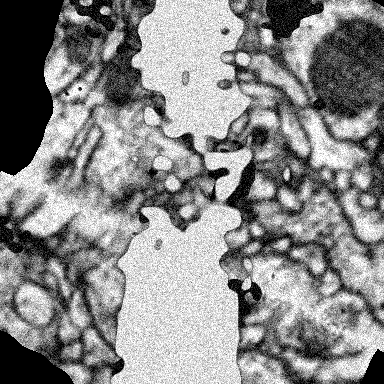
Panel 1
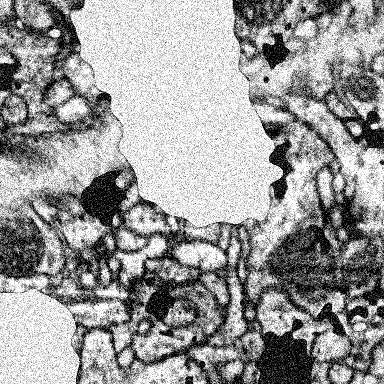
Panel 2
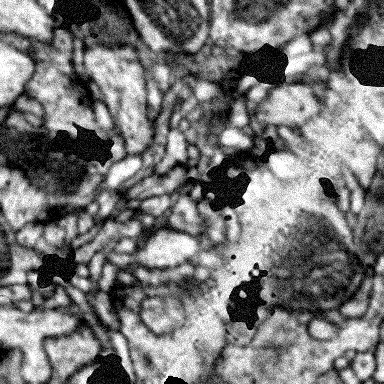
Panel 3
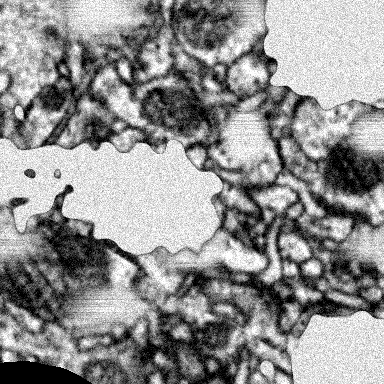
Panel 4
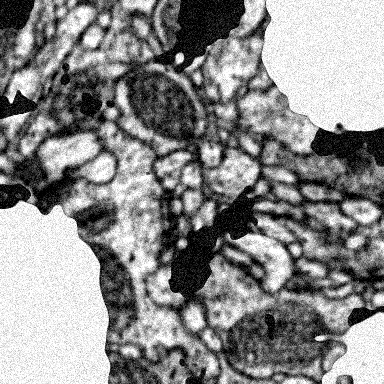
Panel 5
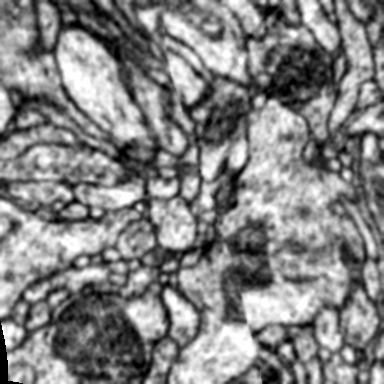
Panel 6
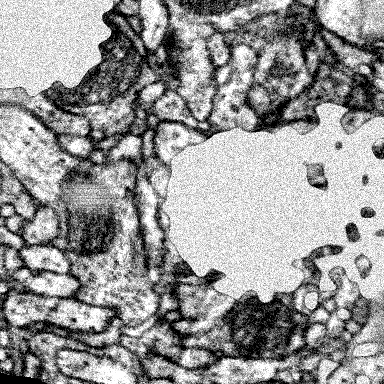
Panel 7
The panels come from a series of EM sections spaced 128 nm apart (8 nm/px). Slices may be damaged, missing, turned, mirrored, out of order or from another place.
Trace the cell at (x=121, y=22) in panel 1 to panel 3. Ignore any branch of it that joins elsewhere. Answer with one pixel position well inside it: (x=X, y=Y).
(x=292, y=103)

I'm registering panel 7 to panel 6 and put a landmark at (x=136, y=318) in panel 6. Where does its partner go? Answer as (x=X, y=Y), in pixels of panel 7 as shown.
(x=106, y=102)

